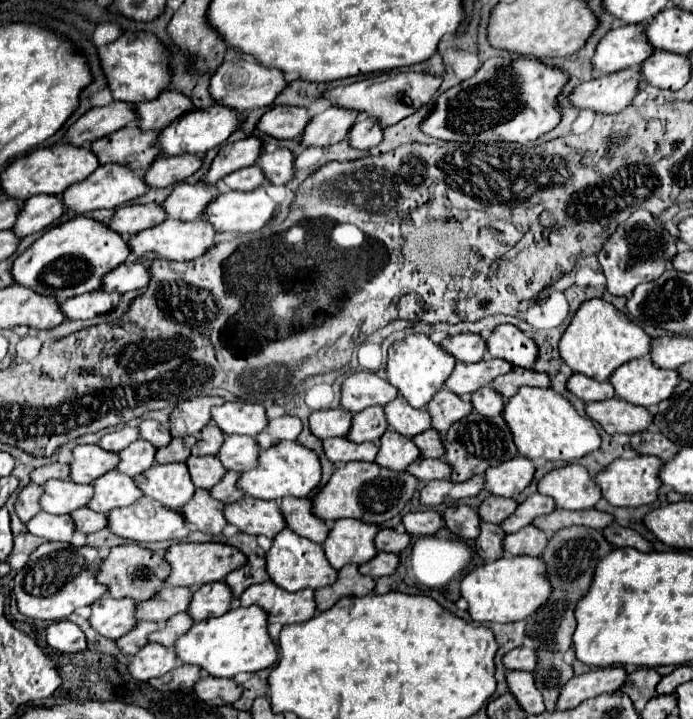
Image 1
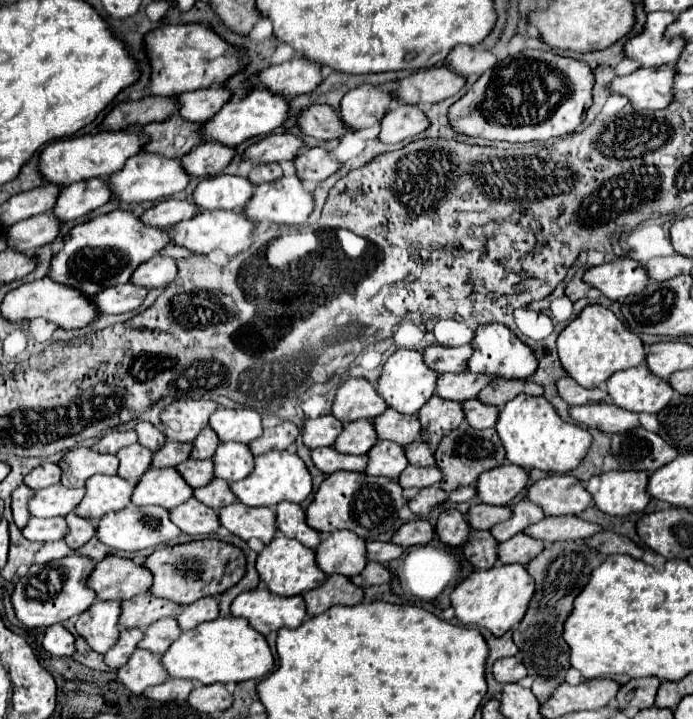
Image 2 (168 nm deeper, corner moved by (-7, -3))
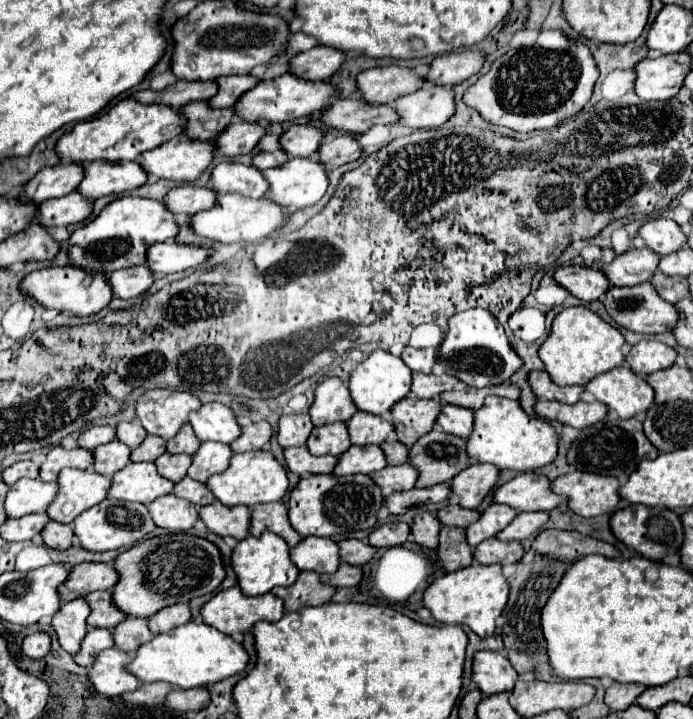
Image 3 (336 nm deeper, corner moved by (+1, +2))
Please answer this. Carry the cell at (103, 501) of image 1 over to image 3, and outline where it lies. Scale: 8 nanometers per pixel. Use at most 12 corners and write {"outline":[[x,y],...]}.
{"outline":[[65,468],[51,520],[71,524],[107,498],[111,478]]}

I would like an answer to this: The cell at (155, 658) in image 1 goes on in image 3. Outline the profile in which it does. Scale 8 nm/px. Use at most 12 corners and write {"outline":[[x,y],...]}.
{"outline":[[103,650],[89,680],[99,694],[121,696],[141,682],[125,670],[131,658]]}

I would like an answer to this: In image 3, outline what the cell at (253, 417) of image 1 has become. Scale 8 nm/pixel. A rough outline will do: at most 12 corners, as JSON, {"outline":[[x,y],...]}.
{"outline":[[221,402],[191,412],[201,442],[241,436],[235,412]]}

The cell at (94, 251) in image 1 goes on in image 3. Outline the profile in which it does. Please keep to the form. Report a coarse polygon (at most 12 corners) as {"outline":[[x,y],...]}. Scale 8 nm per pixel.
{"outline":[[129,196],[75,228],[69,266],[145,264],[179,226],[163,202]]}

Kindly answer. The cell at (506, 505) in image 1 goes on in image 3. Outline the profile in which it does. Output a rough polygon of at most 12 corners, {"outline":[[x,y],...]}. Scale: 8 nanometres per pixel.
{"outline":[[449,504],[437,512],[445,526],[461,526],[481,518],[477,510],[465,510],[463,506]]}

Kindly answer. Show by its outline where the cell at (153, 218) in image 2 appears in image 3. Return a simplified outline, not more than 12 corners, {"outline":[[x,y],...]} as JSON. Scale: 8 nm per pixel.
{"outline":[[177,186],[165,206],[193,216],[215,204],[211,188]]}

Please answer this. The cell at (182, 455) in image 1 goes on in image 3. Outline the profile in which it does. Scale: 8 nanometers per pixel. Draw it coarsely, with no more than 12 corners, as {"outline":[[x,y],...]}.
{"outline":[[147,436],[131,462],[153,462],[165,454],[165,438]]}

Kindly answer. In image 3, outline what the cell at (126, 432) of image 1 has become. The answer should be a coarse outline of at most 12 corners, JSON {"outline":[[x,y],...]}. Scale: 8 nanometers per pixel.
{"outline":[[93,426],[83,430],[77,442],[95,450],[117,438],[113,426]]}

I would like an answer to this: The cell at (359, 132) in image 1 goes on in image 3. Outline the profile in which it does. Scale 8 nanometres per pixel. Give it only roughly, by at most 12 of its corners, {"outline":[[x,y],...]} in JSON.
{"outline":[[425,84],[395,104],[409,128],[439,128],[453,90]]}

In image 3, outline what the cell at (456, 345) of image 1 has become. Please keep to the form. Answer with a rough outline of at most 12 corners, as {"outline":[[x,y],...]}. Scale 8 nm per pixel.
{"outline":[[437,348],[415,350],[401,354],[413,372],[429,374],[437,364]]}

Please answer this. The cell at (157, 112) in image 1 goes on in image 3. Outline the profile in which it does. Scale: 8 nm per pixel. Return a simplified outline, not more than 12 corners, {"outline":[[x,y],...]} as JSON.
{"outline":[[221,76],[217,94],[209,106],[231,108],[243,92],[257,84],[257,78]]}

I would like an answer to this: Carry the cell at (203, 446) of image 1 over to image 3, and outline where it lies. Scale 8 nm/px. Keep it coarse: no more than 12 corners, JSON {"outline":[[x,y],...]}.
{"outline":[[185,424],[167,442],[169,454],[195,454],[201,440]]}

